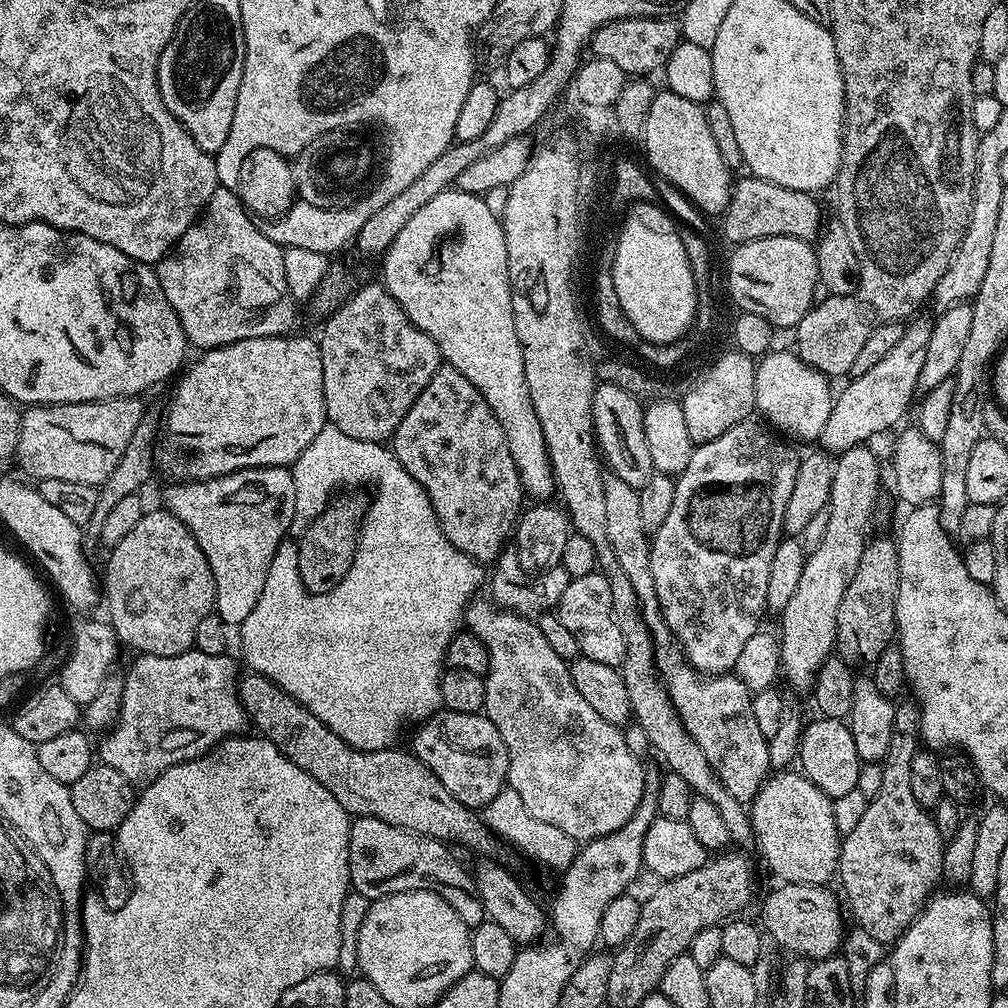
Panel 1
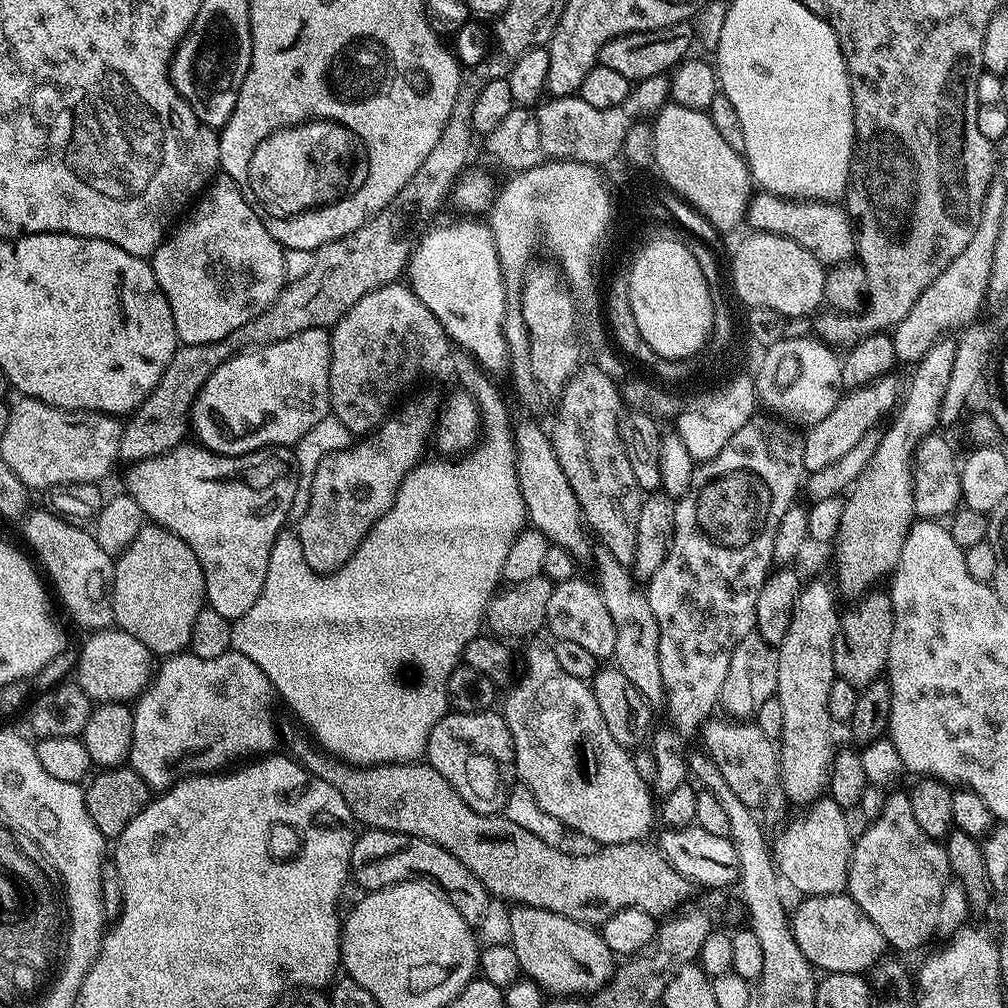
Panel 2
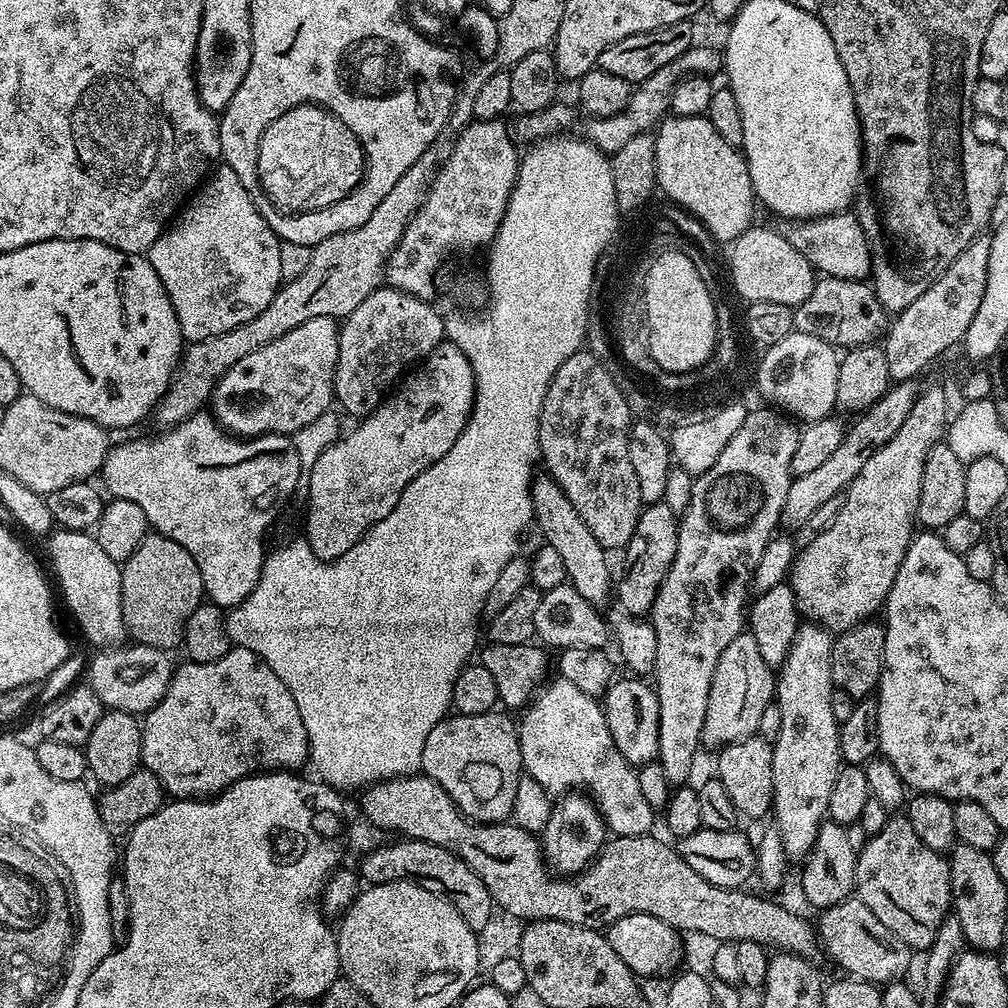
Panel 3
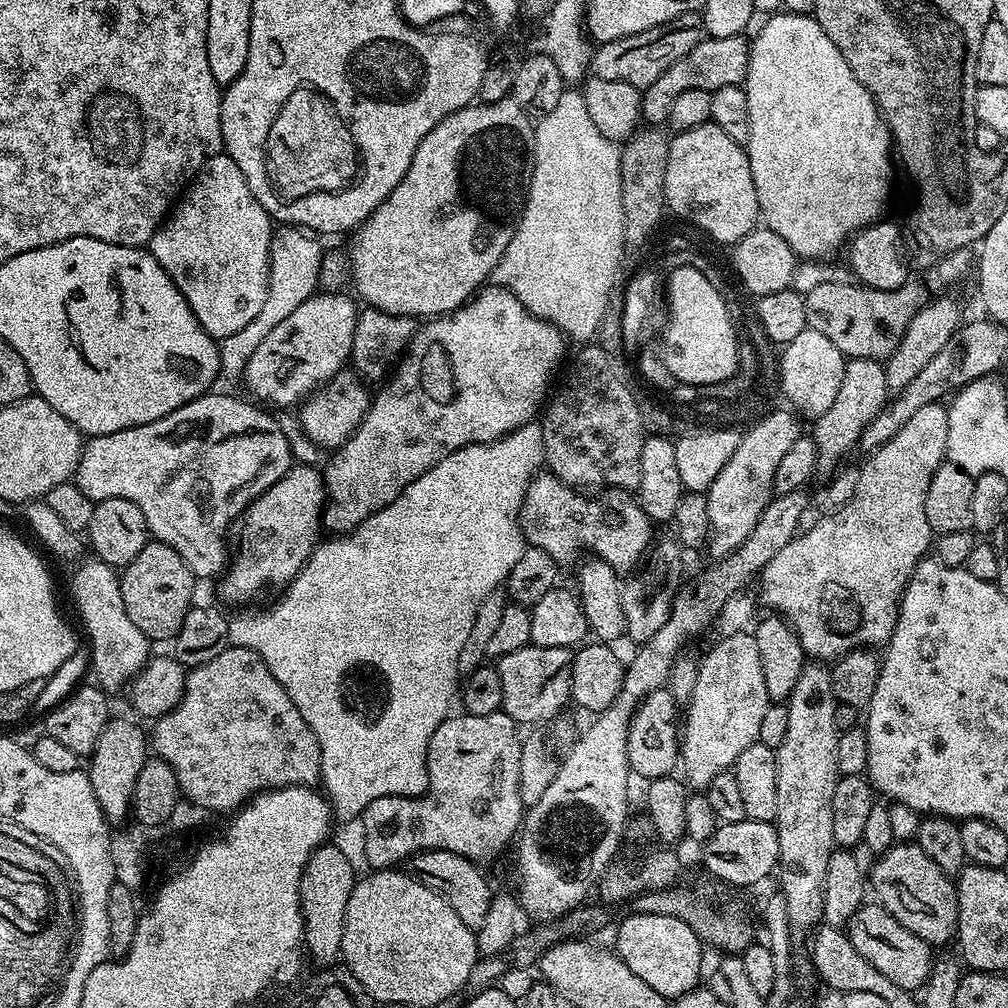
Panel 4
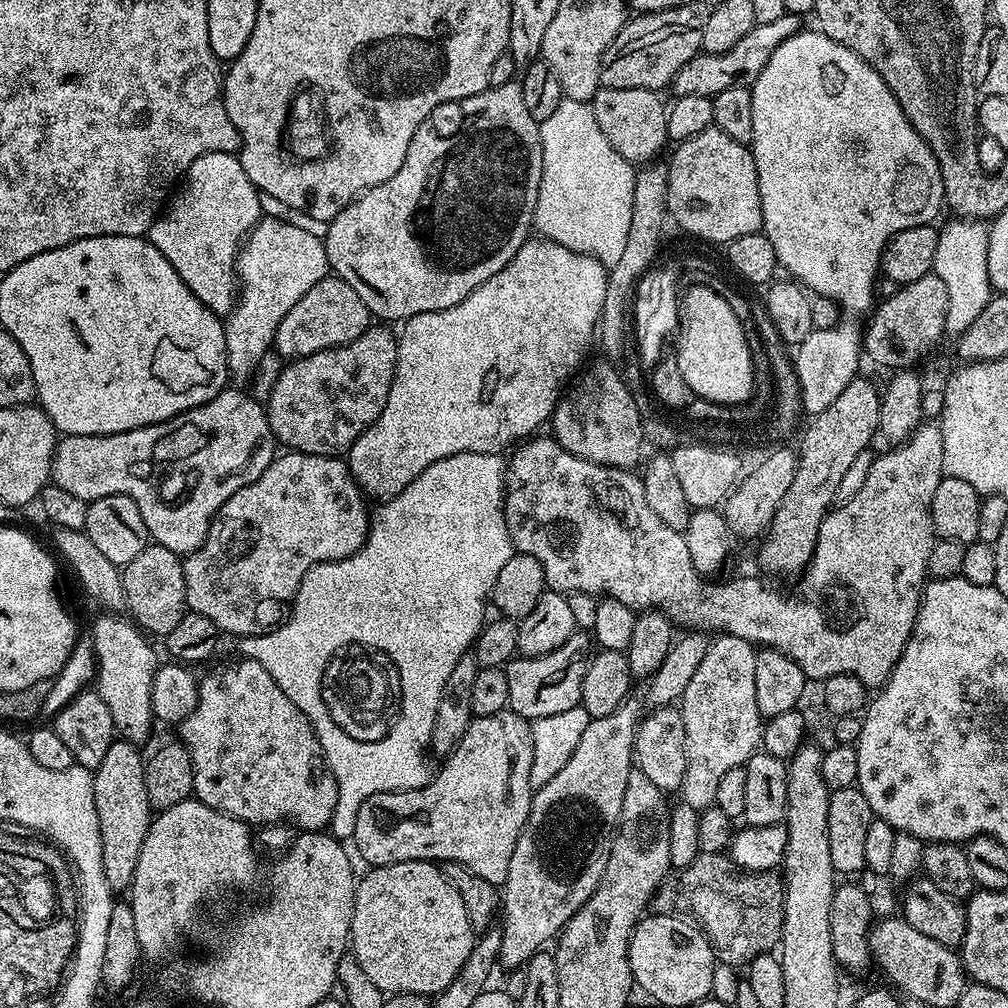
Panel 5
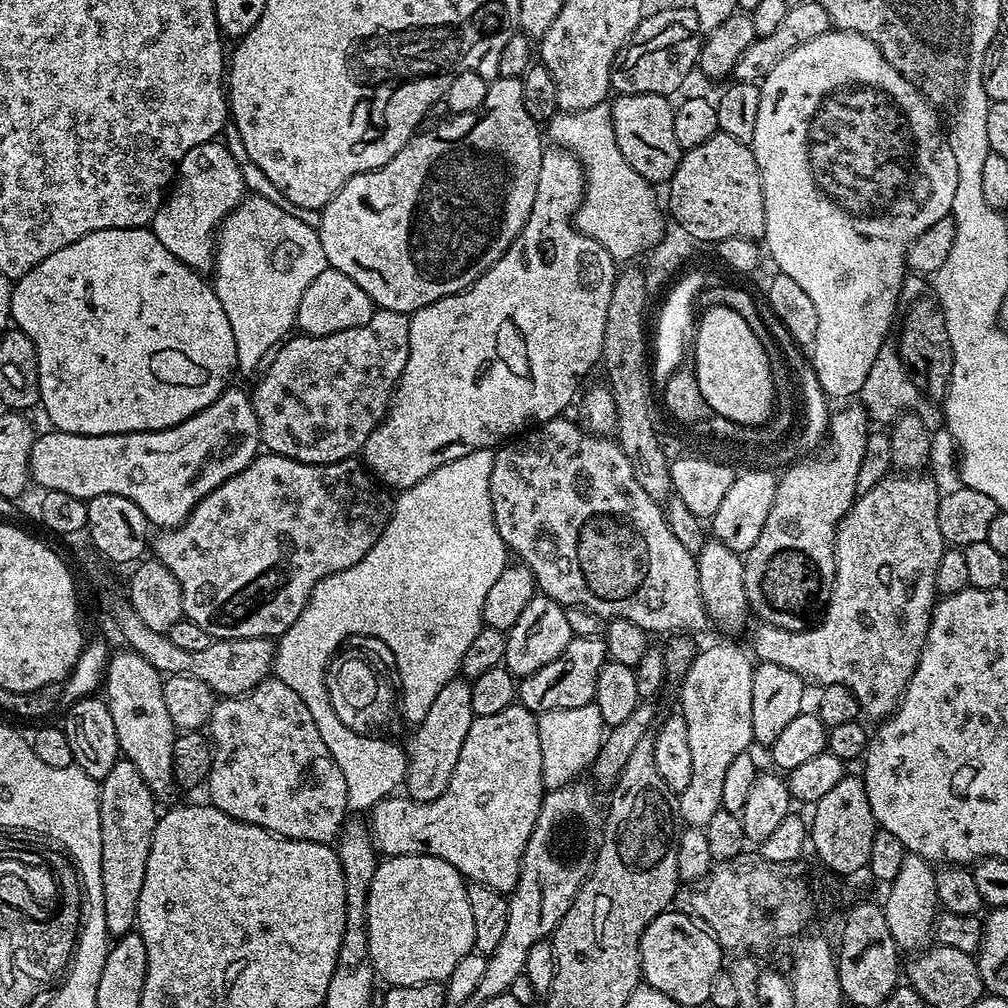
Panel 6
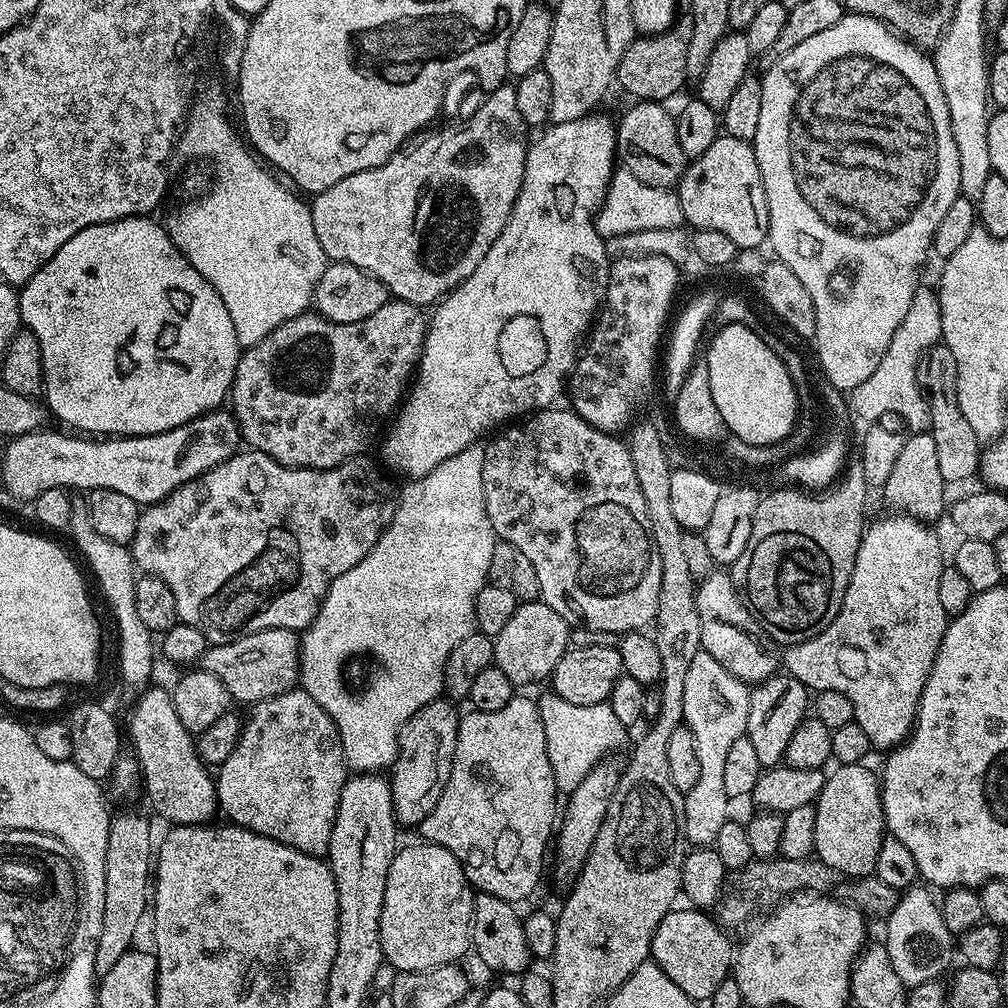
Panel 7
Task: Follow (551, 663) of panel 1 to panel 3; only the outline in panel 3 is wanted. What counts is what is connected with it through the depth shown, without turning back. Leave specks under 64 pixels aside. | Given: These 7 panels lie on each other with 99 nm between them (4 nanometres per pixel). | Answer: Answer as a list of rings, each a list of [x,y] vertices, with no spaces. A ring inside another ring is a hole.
[[[559,678],[552,679],[532,697],[523,709],[524,717],[519,717],[518,720],[520,763],[523,771],[531,776],[534,782],[538,782],[538,786],[542,786],[556,798],[575,793],[577,790],[587,790],[604,818],[607,831],[613,837],[649,835],[653,831],[654,809],[650,802],[646,802],[642,789],[638,786],[636,768],[628,764],[626,758],[622,758],[622,754],[614,746],[612,735],[606,726],[601,701],[590,694],[582,694],[582,690],[577,690],[571,682]]]

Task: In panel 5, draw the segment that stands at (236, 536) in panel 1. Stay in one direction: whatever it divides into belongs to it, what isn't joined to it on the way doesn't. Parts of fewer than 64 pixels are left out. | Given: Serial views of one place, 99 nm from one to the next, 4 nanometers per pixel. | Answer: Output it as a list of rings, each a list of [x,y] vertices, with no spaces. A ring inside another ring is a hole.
[[[232,386],[225,387],[202,406],[161,424],[129,432],[109,436],[64,436],[57,443],[52,459],[51,483],[89,502],[107,496],[130,498],[138,510],[142,510],[142,522],[146,522],[149,537],[155,543],[166,546],[166,550],[181,558],[189,552],[197,552],[218,509],[231,496],[238,494],[242,486],[250,486],[250,482],[258,479],[262,470],[266,470],[278,455],[278,441],[272,435],[265,405],[244,392]]]

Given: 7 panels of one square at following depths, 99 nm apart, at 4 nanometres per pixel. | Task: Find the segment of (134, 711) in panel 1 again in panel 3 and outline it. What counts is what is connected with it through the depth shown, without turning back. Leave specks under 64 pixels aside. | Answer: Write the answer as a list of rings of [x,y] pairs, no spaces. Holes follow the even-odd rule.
[[[234,646],[226,654],[222,654],[222,658],[218,658],[218,662],[202,662],[201,664],[184,662],[181,668],[179,665],[173,671],[170,686],[158,702],[158,706],[154,706],[142,716],[140,729],[141,765],[156,775],[165,793],[172,798],[211,798],[217,792],[224,792],[234,782],[238,782],[249,774],[265,770],[300,770],[300,767],[303,764],[307,765],[309,760],[308,735],[306,734],[306,726],[302,726],[302,714],[298,714],[298,702],[294,702],[294,694],[290,694],[290,690],[286,690],[286,682],[282,682],[282,678],[278,678],[278,674],[274,674],[274,670],[270,670],[270,666],[266,666],[266,662],[262,658],[258,658],[258,654],[254,654],[254,650]]]

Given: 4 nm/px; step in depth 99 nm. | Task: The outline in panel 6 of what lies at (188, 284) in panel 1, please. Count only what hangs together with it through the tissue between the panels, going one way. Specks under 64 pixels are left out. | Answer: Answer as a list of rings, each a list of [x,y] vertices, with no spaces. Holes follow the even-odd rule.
[[[219,139],[202,142],[186,150],[186,158],[182,158],[179,168],[176,169],[175,181],[165,195],[163,204],[154,214],[150,225],[152,233],[158,238],[158,242],[162,242],[162,246],[166,246],[166,250],[170,250],[170,254],[174,254],[174,258],[178,258],[201,274],[207,273],[214,264],[216,233],[220,225],[245,198],[243,170],[227,146]]]

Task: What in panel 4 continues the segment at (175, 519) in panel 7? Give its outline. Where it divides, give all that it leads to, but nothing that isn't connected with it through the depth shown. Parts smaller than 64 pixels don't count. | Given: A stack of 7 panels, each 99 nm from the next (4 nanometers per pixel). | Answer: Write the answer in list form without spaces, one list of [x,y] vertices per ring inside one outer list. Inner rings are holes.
[[[293,463],[288,473],[274,482],[270,490],[266,490],[254,502],[248,504],[244,515],[238,521],[240,537],[234,540],[234,555],[230,560],[230,567],[219,577],[220,596],[228,604],[248,606],[252,599],[263,590],[267,584],[273,584],[276,590],[283,589],[302,570],[302,566],[310,558],[310,554],[321,543],[322,521],[326,493],[324,491],[324,477],[319,467],[310,464]]]

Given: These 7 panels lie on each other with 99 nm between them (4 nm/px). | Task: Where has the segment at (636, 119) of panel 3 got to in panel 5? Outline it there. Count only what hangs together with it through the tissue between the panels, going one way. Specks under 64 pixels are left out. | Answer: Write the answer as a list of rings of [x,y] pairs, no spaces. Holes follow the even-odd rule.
[[[784,12],[782,18],[778,18],[774,22],[754,25],[750,34],[745,34],[735,46],[730,46],[730,50],[726,50],[722,54],[701,51],[699,56],[690,58],[690,62],[686,62],[686,66],[682,66],[682,70],[678,70],[678,74],[672,79],[670,85],[671,95],[677,97],[686,94],[702,94],[713,97],[722,94],[722,90],[726,90],[730,86],[747,88],[755,84],[758,74],[762,74],[762,70],[766,70],[766,62],[770,62],[774,50],[778,50],[778,46],[782,46],[782,42],[786,42],[786,38],[801,31],[801,17],[795,16],[792,12]]]

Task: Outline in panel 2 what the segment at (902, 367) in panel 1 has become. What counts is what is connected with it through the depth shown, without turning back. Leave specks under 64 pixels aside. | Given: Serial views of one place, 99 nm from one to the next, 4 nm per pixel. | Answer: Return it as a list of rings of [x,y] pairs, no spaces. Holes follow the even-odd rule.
[[[892,374],[880,376],[869,384],[851,389],[847,394],[841,395],[834,410],[830,410],[830,414],[826,414],[822,422],[813,424],[807,429],[808,436],[806,432],[803,437],[805,473],[811,474],[822,470],[830,466],[830,462],[838,462],[846,454],[850,454],[850,450],[854,450],[854,446],[858,446],[858,442],[862,442],[862,438],[873,431],[871,428],[897,407],[902,396],[902,384],[894,377]]]

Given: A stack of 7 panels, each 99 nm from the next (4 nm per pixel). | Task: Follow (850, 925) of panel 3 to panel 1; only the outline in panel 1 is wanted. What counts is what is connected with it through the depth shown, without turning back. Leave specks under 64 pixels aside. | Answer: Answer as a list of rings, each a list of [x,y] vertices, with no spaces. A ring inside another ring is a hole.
[[[781,883],[760,904],[760,920],[763,931],[780,948],[792,952],[793,957],[809,962],[824,960],[841,951],[846,935],[846,923],[840,917],[840,904],[831,892],[831,887],[823,884]]]

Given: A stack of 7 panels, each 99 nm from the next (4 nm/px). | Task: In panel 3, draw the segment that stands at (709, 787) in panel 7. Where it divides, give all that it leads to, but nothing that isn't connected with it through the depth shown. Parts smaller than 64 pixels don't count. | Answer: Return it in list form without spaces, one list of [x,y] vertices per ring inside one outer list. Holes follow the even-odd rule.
[[[745,630],[722,650],[722,658],[718,660],[718,670],[714,670],[714,678],[710,682],[710,702],[706,704],[706,722],[704,723],[703,747],[719,750],[725,744],[733,744],[739,740],[745,740],[757,735],[762,722],[762,710],[766,710],[768,704],[773,703],[776,690],[776,676],[774,670],[762,658],[761,651],[758,650],[758,642],[754,642],[752,633]]]

